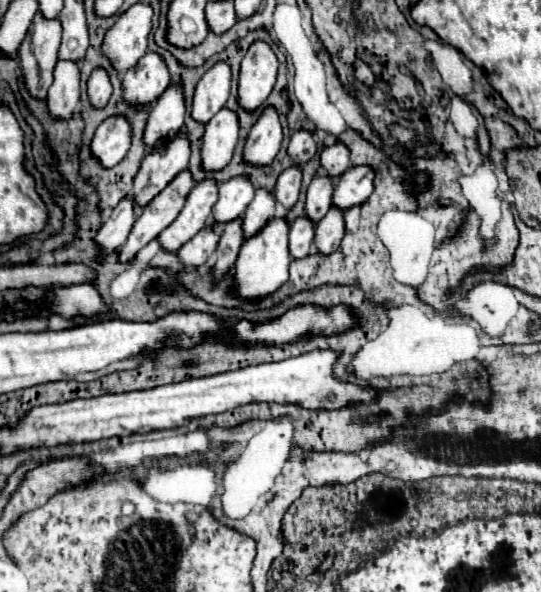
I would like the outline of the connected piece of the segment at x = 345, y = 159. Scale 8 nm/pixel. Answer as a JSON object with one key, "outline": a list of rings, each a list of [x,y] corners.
{"outline":[[[344,142],[332,144],[322,148],[320,152],[320,162],[322,162],[322,170],[330,176],[338,176],[342,172],[346,172],[352,164],[350,164],[350,150]]]}

